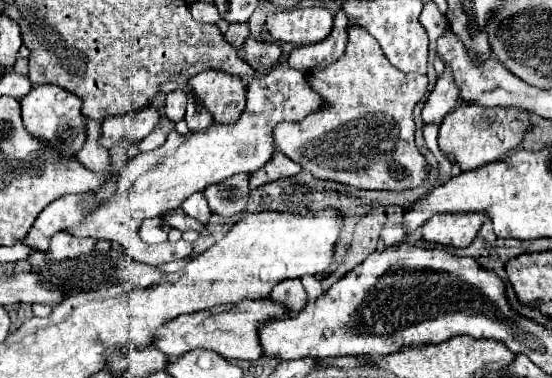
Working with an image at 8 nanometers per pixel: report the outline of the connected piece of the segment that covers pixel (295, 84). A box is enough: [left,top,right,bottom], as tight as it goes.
[25,65,323,266]

